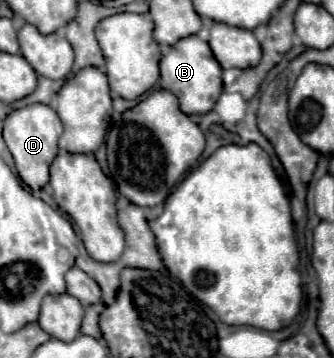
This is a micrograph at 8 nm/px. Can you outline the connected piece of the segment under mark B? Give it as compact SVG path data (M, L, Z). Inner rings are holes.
M190 35L186 39L180 39L160 61L160 87L166 91L172 91L178 101L180 109L186 115L196 113L208 113L212 111L214 103L218 101L222 93L222 67L214 59L210 47L206 41L202 41L198 35Z

